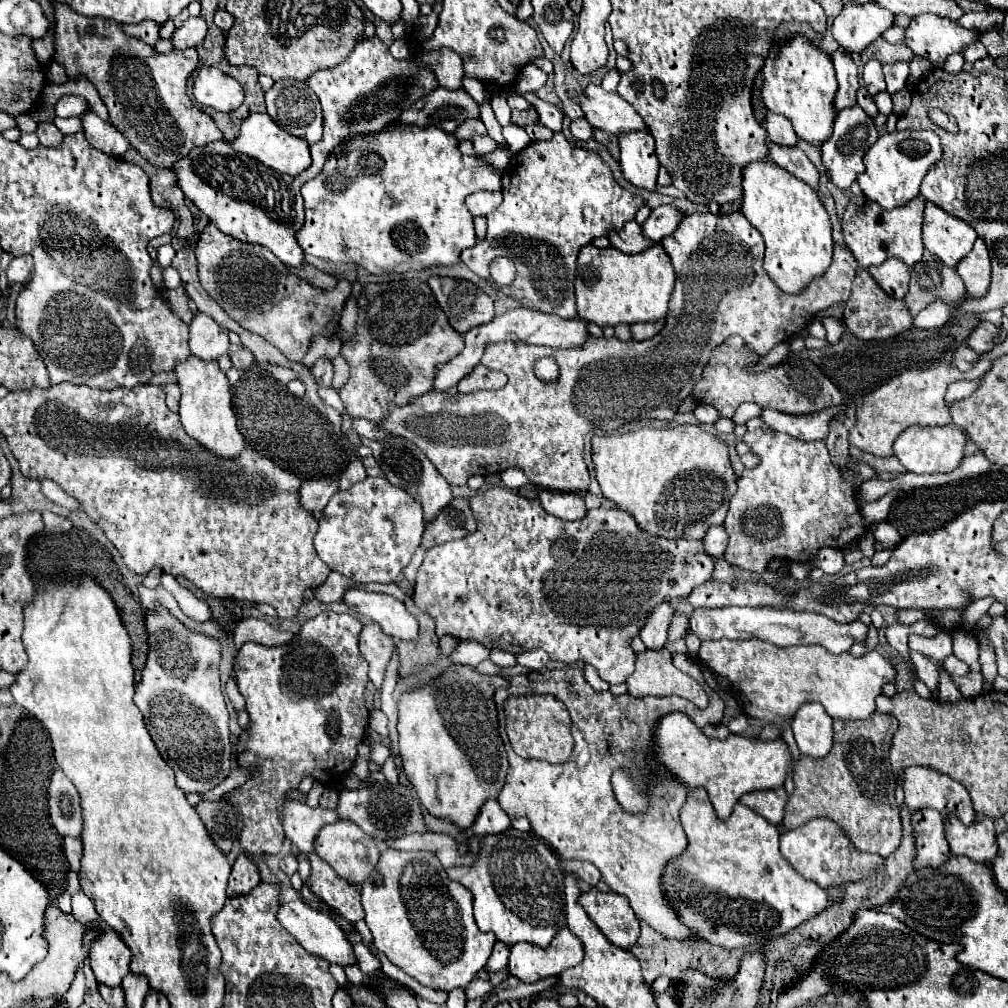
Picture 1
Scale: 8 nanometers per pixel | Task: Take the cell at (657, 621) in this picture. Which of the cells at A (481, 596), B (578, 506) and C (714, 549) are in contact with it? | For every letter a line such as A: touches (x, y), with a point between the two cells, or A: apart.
A: touches (650, 613)
B: apart
C: apart

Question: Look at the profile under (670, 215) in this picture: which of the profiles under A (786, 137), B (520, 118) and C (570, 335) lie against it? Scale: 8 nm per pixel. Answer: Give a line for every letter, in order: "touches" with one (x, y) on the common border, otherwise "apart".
A: apart
B: apart
C: apart

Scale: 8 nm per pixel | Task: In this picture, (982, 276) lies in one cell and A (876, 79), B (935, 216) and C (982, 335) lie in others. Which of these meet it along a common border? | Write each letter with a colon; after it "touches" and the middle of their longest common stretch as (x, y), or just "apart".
A: apart
B: touches (967, 254)
C: apart

